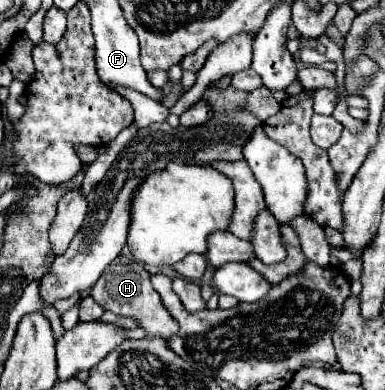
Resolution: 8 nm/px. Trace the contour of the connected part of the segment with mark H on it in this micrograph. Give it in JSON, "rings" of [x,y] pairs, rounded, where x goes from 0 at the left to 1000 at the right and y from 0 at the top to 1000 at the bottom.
{"rings":[[[327,662],[296,667],[291,682],[281,682],[270,692],[270,703],[260,708],[260,718],[244,728],[239,764],[270,795],[296,800],[301,810],[322,810],[322,815],[353,821],[358,836],[379,846],[384,867],[416,862],[431,877],[442,877],[442,867],[452,856],[462,856],[462,826],[452,826],[452,815],[442,815],[442,800],[421,785],[421,769],[410,764],[410,749],[395,738],[390,703],[358,672],[338,672]]]}

